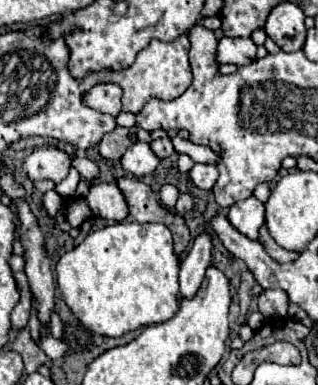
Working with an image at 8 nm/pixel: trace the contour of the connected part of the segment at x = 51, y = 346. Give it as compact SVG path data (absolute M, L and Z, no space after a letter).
M46 330L46 332L38 338L38 346L40 346L40 348L46 352L46 356L52 358L52 360L62 358L64 352L66 352L64 340L56 340L56 338L50 334L50 330Z

